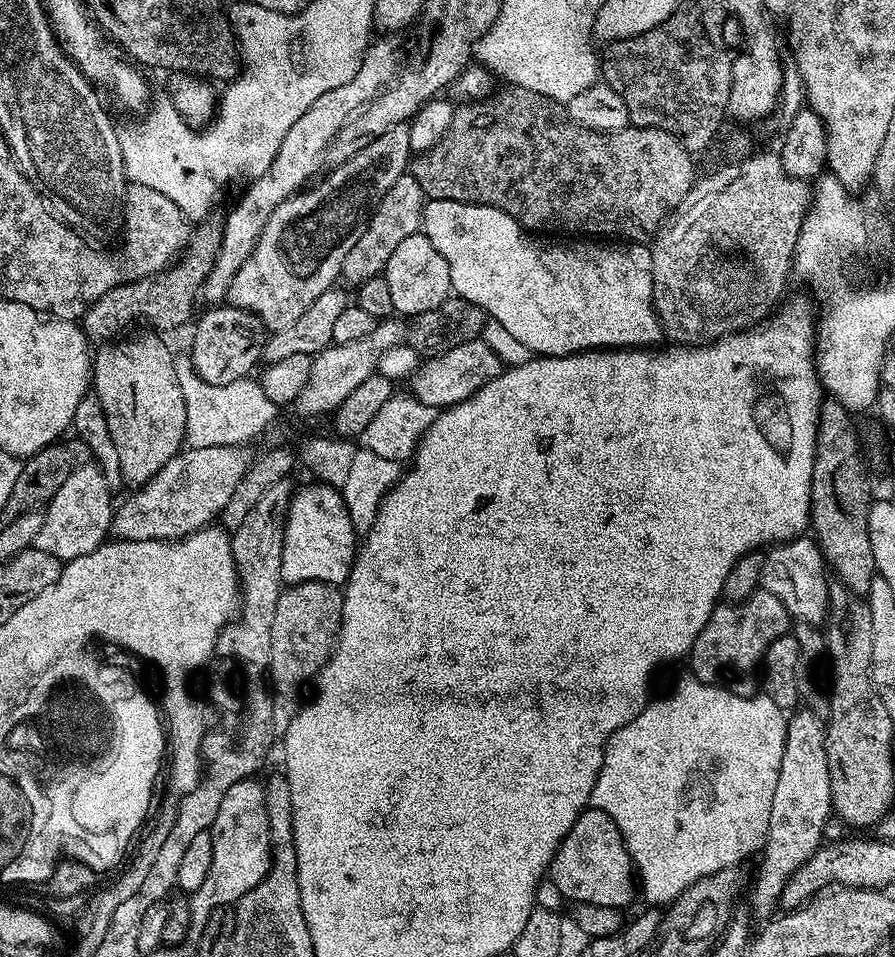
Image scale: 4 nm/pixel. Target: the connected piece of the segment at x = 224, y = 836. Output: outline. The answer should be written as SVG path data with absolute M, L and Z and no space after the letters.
M259 779L239 780L226 790L226 798L222 798L222 806L218 806L218 818L214 818L210 829L214 842L214 859L210 862L210 870L198 886L196 892L191 893L193 921L203 921L207 913L235 905L247 892L252 890L270 870L272 861L272 843L270 842L270 824L266 822L266 798L264 797L264 784Z

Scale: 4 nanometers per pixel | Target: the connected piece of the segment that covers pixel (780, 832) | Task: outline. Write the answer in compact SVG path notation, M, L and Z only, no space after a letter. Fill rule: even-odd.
M796 710L788 716L786 746L782 754L782 766L778 770L778 786L774 786L774 803L770 806L770 830L759 857L760 869L752 884L752 908L758 915L768 918L777 911L780 895L797 870L825 843L824 828L833 819L832 795L830 794L830 770L824 741L825 721L811 710Z

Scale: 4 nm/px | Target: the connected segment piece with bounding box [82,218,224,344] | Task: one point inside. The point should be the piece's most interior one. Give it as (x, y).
(165, 301)

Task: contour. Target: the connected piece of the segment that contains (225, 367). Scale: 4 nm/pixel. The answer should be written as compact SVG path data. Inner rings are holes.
M212 306L195 321L196 333L192 336L193 370L212 386L225 386L247 377L264 355L266 329L260 317L252 312L231 306Z

